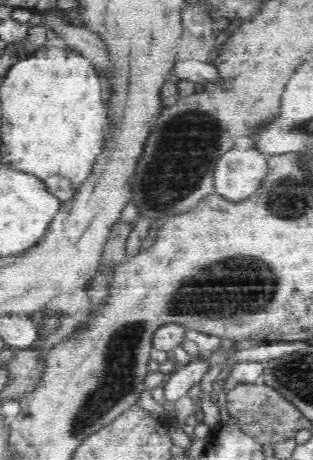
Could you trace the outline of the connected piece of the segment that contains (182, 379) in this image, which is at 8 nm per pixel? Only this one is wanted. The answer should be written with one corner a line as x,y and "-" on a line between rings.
194,359
183,366
177,365
161,384
163,399
169,403
177,401
202,379
208,369
208,361
200,359

